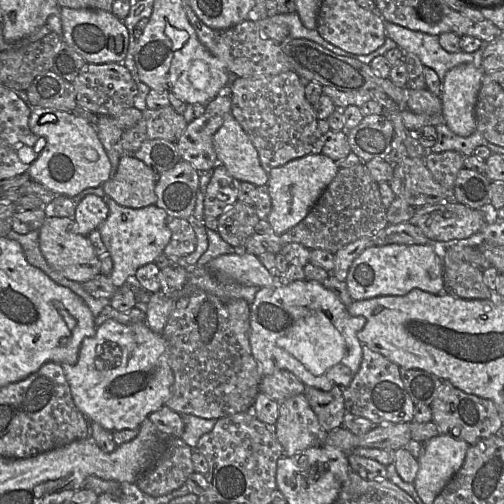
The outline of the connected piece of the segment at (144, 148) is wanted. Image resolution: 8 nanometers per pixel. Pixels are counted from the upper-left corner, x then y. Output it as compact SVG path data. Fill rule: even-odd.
M164 139L145 141L133 156L143 161L156 175L173 168L182 160L176 142Z

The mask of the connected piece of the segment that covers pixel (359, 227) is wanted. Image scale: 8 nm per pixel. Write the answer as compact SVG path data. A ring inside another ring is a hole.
M360 162L339 168L333 181L323 191L308 215L296 226L280 235L282 246L300 243L310 250L321 249L335 254L360 238L374 237L387 227L387 209L381 201L379 183Z

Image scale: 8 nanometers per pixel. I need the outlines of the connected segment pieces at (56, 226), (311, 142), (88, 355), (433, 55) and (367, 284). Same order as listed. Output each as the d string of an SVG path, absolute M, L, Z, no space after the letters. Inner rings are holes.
M46 217L39 229L39 246L49 265L66 278L83 283L100 274L100 257L89 238L78 232L73 218Z
M294 70L277 75L233 77L229 88L231 112L252 140L266 172L294 159L322 152L319 119L306 98L306 82Z
M113 319L104 321L94 336L83 339L77 362L62 363L61 366L77 408L88 421L96 422L109 431L139 429L149 414L166 405L174 382L164 337L153 332L146 322L122 324Z
M385 20L384 24L387 37L394 40L404 52L415 54L424 66L434 69L441 85L445 75L452 68L462 64L481 65L484 43L480 49L472 53L450 53L442 48L437 35L413 31Z
M437 244L374 245L365 249L354 260L345 282L353 301L380 296L404 296L413 289L421 289L434 295L440 295L445 292L443 274L441 247Z

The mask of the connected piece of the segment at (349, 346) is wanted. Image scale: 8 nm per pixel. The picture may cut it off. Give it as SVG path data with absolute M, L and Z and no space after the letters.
M307 279L295 281L288 285L261 287L251 304L250 307L250 346L253 357L255 358L260 374L260 381L262 377L272 374L277 370L287 370L299 378L305 386L312 386L320 390L328 391L334 386L345 388L349 386L354 376L358 372L363 351L362 344L359 341L357 334L366 324L366 318L363 316L352 316L346 306L332 291L326 289L321 283L317 281L310 281Z

